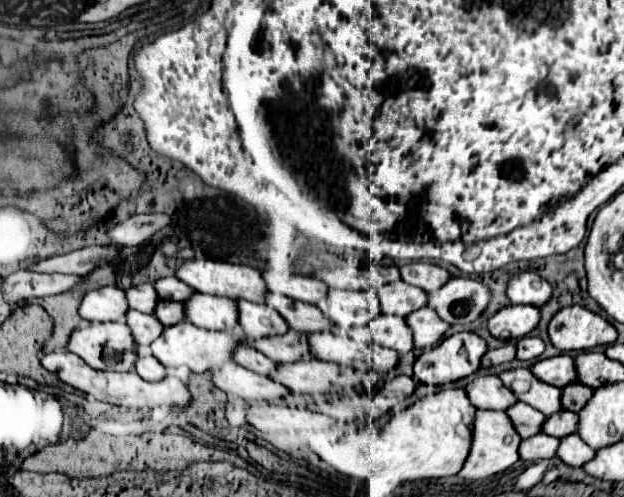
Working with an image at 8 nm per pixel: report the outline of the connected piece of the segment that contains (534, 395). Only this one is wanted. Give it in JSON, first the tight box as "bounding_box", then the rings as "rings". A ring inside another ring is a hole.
{"bounding_box":[500,368,562,416],"rings":[[[516,368],[500,374],[500,380],[518,396],[518,400],[552,416],[562,410],[562,388],[538,380],[528,368]]]}

